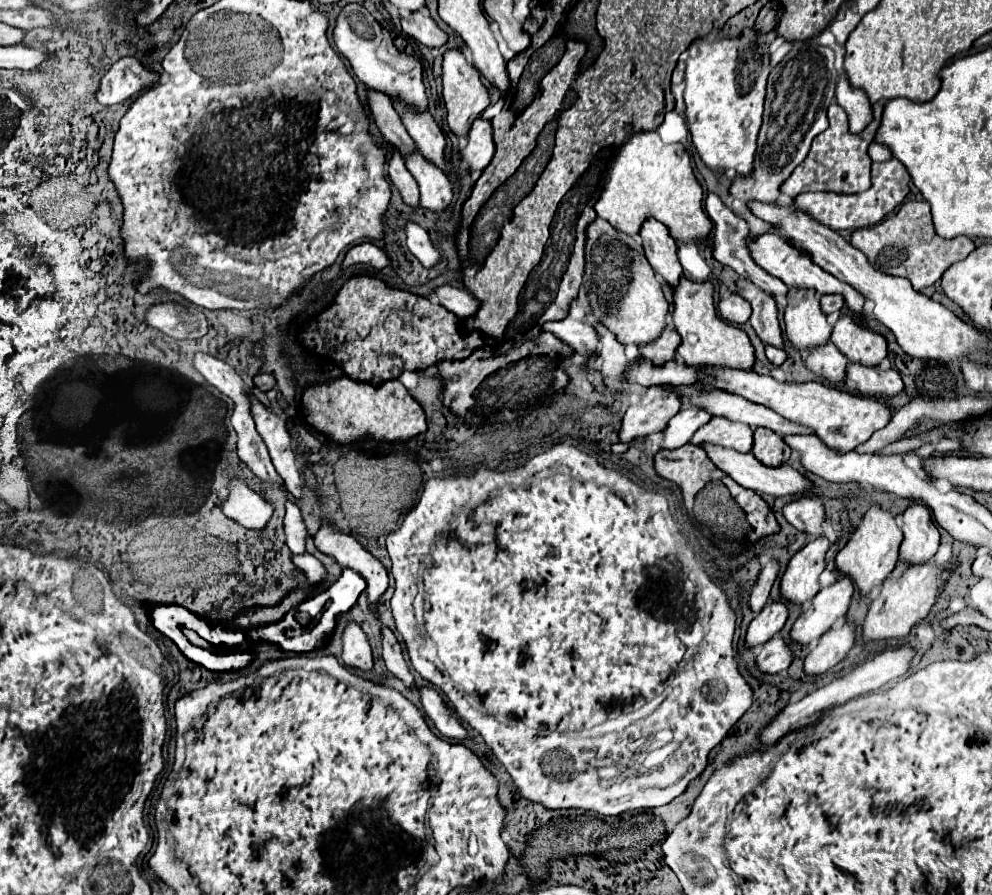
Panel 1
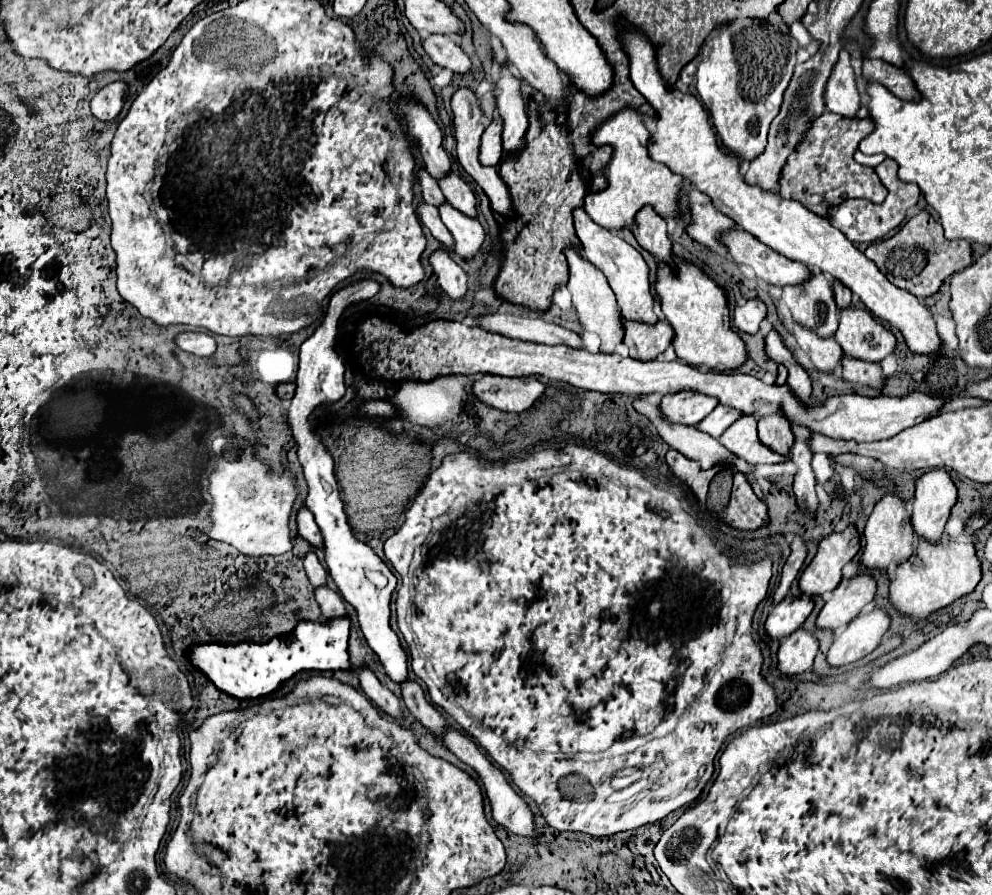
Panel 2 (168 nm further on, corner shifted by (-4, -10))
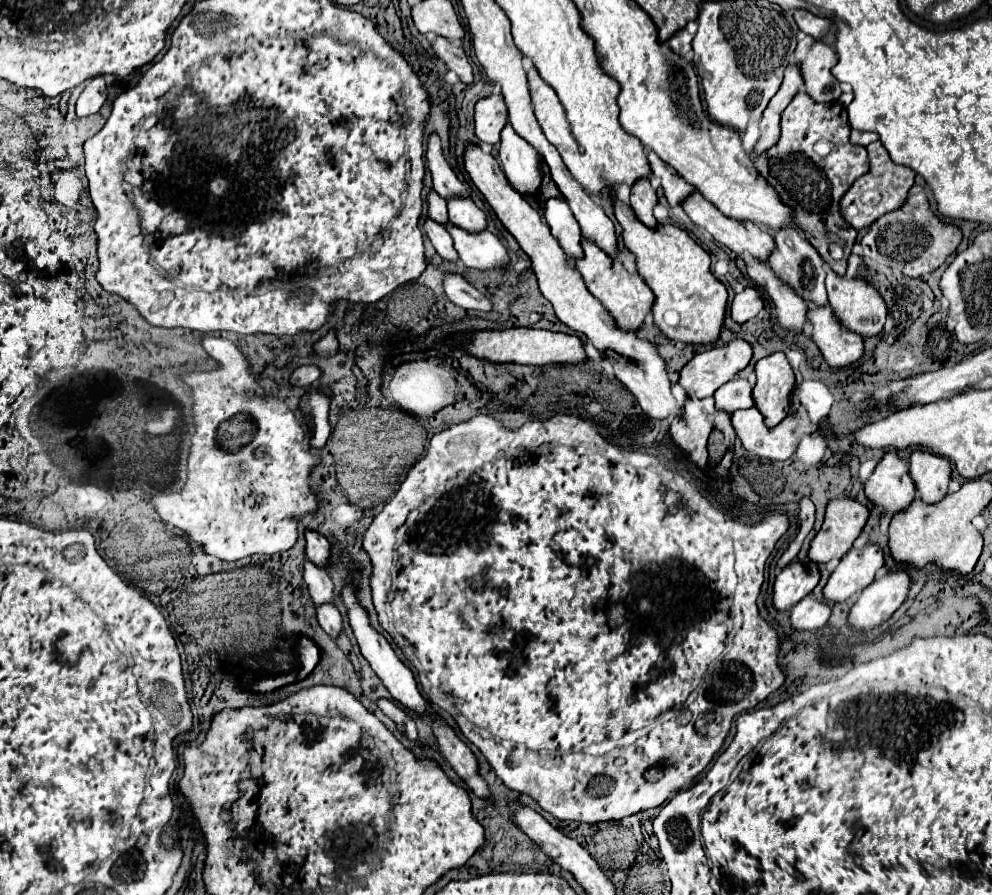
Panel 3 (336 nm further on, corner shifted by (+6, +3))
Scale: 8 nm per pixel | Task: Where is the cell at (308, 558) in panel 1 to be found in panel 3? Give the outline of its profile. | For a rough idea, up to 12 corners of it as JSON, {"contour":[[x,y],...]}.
{"contour":[[319,604],[319,626],[333,638],[341,632],[341,614],[333,604]]}

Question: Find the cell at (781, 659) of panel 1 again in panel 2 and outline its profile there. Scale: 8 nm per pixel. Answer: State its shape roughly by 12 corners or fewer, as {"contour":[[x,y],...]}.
{"contour":[[799,627],[781,641],[779,671],[799,675],[811,669],[819,639]]}

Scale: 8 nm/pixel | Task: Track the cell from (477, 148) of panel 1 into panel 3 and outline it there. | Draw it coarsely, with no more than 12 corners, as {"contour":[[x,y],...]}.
{"contour":[[501,94],[475,104],[475,136],[497,144],[507,122]]}

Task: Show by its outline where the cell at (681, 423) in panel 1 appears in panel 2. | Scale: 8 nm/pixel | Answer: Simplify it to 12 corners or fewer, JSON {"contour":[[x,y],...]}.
{"contour":[[717,405],[697,427],[719,439],[743,413]]}

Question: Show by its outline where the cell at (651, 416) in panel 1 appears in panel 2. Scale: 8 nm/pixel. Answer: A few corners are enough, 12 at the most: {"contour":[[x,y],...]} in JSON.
{"contour":[[685,389],[665,395],[667,421],[697,425],[717,405],[715,397]]}

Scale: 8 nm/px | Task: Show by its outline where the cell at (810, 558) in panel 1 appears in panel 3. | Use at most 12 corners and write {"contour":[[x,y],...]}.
{"contour":[[851,498],[827,504],[807,558],[843,558],[867,522],[869,510]]}

